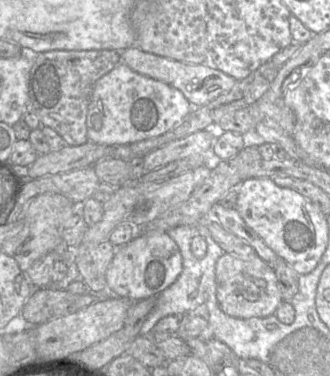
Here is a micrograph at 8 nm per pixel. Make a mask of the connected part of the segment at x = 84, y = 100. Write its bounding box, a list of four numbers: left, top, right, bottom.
[29,50,121,146]

